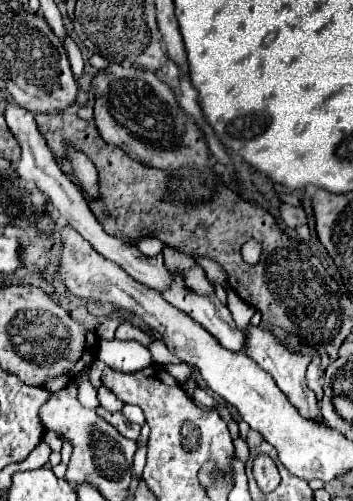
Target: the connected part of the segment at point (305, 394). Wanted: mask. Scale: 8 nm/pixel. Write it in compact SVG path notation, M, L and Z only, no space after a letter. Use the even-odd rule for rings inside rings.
M250 326L250 328L246 330L246 334L248 334L248 350L246 350L246 354L248 354L254 362L258 362L258 366L260 366L262 370L266 370L268 374L272 374L276 386L278 386L278 388L286 394L286 398L300 410L300 416L312 418L312 420L316 420L316 422L324 422L324 418L322 418L322 414L320 414L318 398L316 398L316 394L308 388L306 380L304 380L306 366L310 364L312 358L310 358L310 356L296 354L296 352L294 352L294 354L288 352L278 340L274 340L274 336L272 336L268 330L264 330L264 328L260 328L260 326Z

